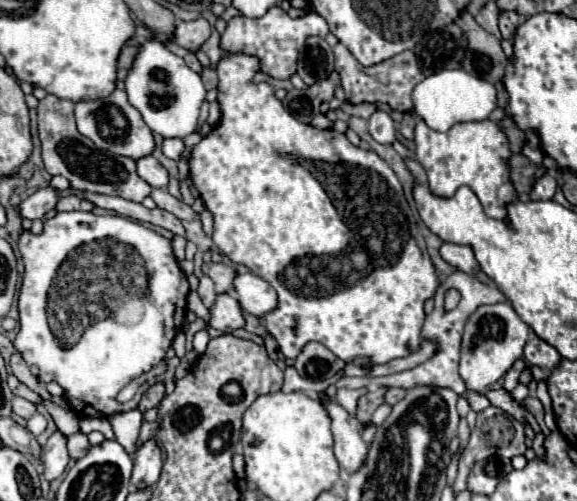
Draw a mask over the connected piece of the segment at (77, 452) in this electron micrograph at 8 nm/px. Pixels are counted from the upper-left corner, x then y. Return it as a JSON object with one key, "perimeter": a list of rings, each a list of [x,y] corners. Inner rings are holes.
{"perimeter":[[[84,432],[70,434],[70,436],[66,436],[66,440],[68,440],[66,448],[68,448],[68,454],[70,454],[72,460],[82,458],[88,452],[88,448],[90,448],[90,442],[88,442],[88,438],[86,438]]]}

